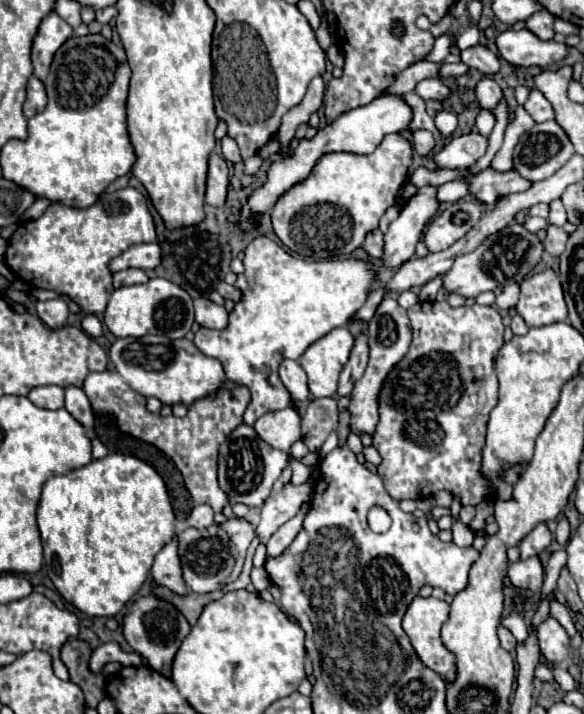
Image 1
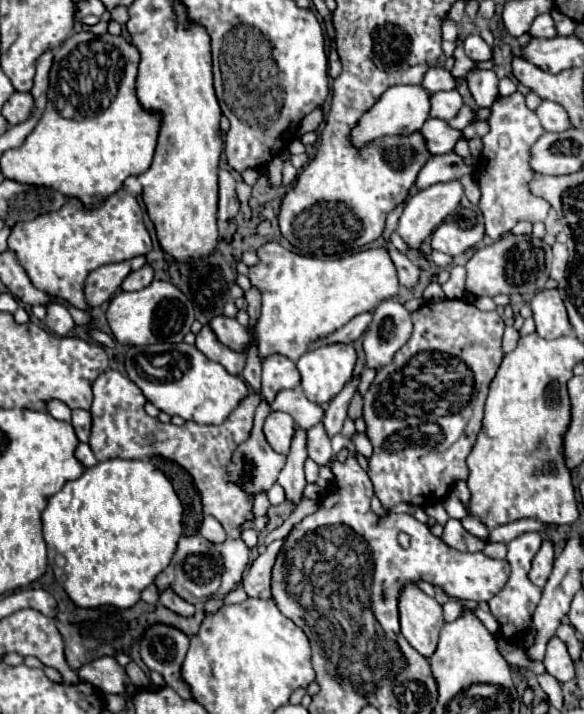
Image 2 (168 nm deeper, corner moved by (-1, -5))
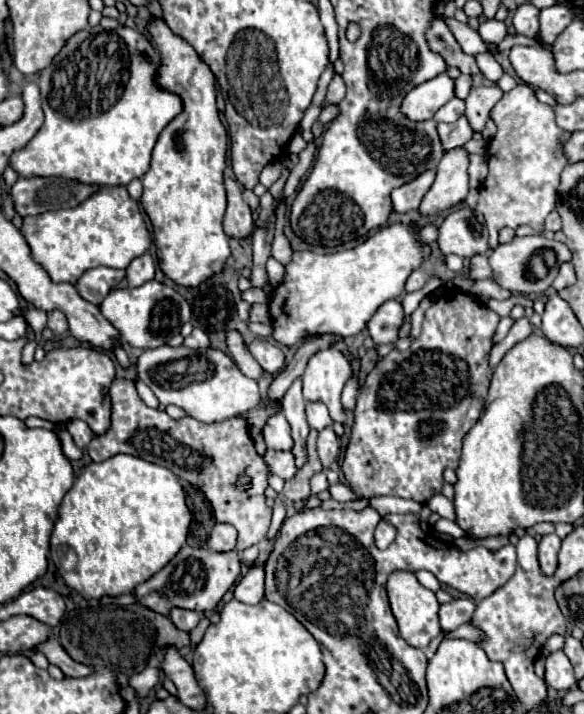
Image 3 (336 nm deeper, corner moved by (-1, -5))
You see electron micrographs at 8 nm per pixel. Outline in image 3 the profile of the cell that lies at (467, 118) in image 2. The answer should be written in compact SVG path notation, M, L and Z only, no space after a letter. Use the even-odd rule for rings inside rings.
M493 85L493 87L473 87L471 89L469 97L465 99L467 101L465 117L467 117L473 131L483 131L485 121L489 117L489 111L501 99L501 95L503 95L503 91L497 85Z

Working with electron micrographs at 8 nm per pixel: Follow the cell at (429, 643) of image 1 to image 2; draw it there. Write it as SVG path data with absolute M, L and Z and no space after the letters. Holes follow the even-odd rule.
M407 583L399 595L399 621L409 645L429 659L437 649L437 637L445 625L441 605L415 583Z

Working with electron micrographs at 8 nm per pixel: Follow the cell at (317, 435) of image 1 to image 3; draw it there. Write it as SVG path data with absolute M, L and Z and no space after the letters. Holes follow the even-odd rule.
M311 429L309 439L307 439L307 449L309 449L309 461L305 463L305 467L301 467L301 471L297 471L297 475L289 481L285 481L285 489L283 495L293 501L293 503L303 503L311 491L309 491L309 479L323 469L321 459L317 455L317 431Z

